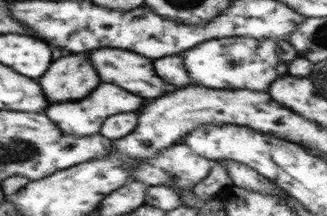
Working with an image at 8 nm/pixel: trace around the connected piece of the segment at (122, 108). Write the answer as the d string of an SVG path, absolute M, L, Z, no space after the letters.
M100 83L92 95L80 99L80 101L70 101L64 103L49 104L48 111L45 111L46 115L63 131L63 134L70 134L75 136L93 136L98 134L101 130L101 125L104 120L111 115L118 113L130 113L138 112L136 109L140 109L144 105L144 99L138 97L138 95L132 95L112 83Z

